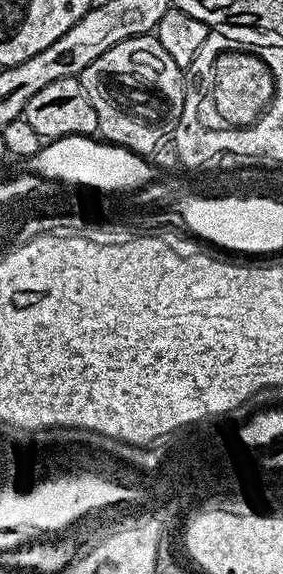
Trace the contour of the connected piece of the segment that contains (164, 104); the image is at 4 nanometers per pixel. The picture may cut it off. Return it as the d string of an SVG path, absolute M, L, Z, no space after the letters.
M152 33L107 48L99 60L91 60L79 75L83 92L87 92L91 108L95 108L97 134L115 146L142 156L152 155L172 135L186 108L185 78L181 74L184 74L183 67L171 60Z

